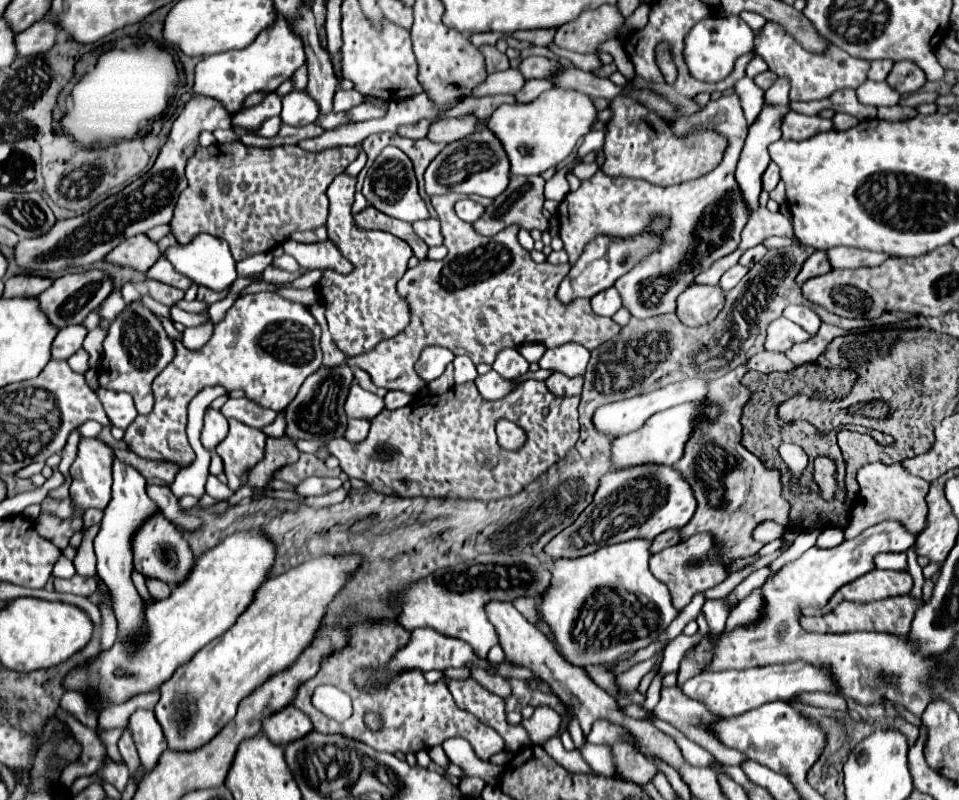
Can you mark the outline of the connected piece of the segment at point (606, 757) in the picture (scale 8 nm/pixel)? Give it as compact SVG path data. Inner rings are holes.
M584 744L580 748L582 758L590 764L594 774L602 774L602 776L614 776L614 762L612 762L612 754L610 748L604 746L594 746L594 744Z

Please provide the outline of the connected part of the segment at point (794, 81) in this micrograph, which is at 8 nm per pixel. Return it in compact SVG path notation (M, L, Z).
M766 22L760 32L754 36L754 52L764 58L768 70L780 78L788 78L790 82L790 100L822 100L832 96L836 90L852 88L856 90L860 84L868 80L870 62L862 58L854 58L836 44L828 42L824 52L808 52L782 24Z

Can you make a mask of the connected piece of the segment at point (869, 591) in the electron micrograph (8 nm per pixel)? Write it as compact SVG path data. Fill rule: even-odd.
M870 570L868 574L860 576L860 580L854 580L852 584L846 584L844 588L840 588L832 596L832 600L824 608L820 608L820 612L830 612L844 600L866 604L888 596L902 596L902 594L908 594L912 586L914 586L914 580L906 570L902 572Z

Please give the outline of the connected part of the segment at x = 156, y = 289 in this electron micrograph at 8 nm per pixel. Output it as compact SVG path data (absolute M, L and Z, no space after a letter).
M146 280L146 282L148 282L148 294L166 306L174 306L178 300L184 298L184 292L180 288L172 288L156 280Z

